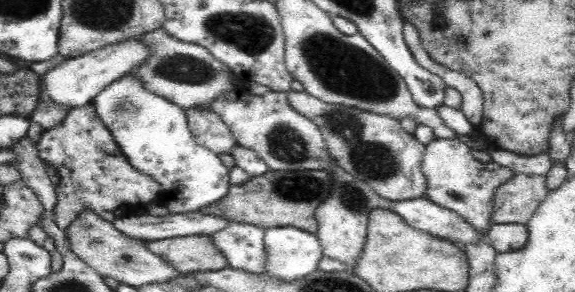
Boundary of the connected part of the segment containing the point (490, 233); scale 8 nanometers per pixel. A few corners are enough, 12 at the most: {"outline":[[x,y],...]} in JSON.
{"outline":[[491,224],[486,242],[498,253],[525,246],[524,224]]}

